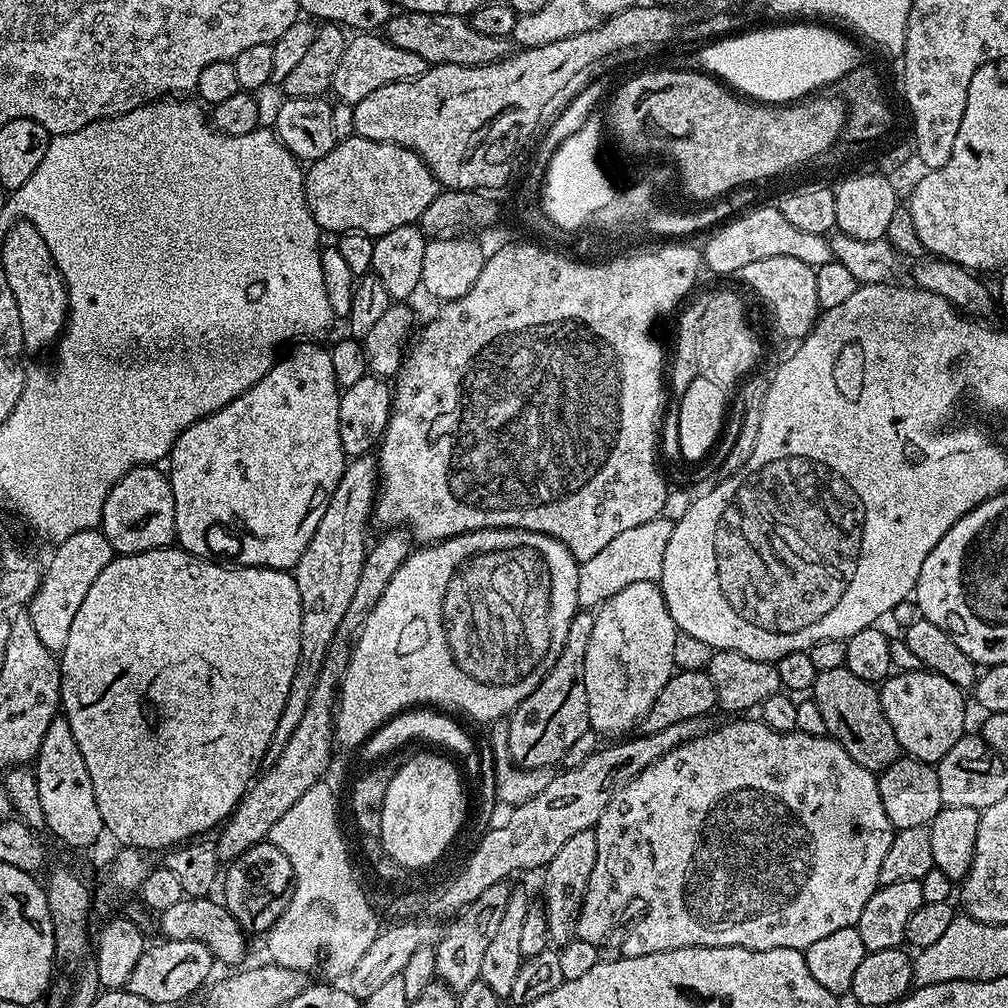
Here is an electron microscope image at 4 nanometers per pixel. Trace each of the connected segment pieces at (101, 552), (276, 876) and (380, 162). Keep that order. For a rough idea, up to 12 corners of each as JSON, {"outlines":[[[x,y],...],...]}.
{"outlines":[[[103,531],[55,545],[26,614],[63,652],[70,622],[114,558]],[[278,846],[247,848],[222,876],[241,928],[267,930],[296,875]],[[358,135],[304,174],[310,214],[373,238],[442,185],[414,150]]]}

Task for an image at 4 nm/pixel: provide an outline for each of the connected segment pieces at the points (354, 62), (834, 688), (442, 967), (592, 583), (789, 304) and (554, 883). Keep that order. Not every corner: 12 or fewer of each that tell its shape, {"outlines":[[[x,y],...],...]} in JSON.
{"outlines":[[[383,35],[348,40],[331,95],[355,106],[428,63]],[[822,670],[823,731],[866,770],[900,759],[877,685]],[[507,883],[482,890],[436,941],[439,983],[480,978]],[[661,514],[580,564],[578,605],[595,610],[662,574],[673,521]],[[798,258],[750,262],[742,279],[776,328],[799,342],[822,311],[815,267]],[[593,830],[574,834],[543,869],[548,938],[576,936],[598,858]]]}

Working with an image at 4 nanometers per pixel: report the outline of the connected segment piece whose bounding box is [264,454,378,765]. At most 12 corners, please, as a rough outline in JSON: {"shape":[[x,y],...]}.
{"shape":[[377,457],[349,459],[294,569],[302,638],[282,754],[354,598],[370,547]]}

